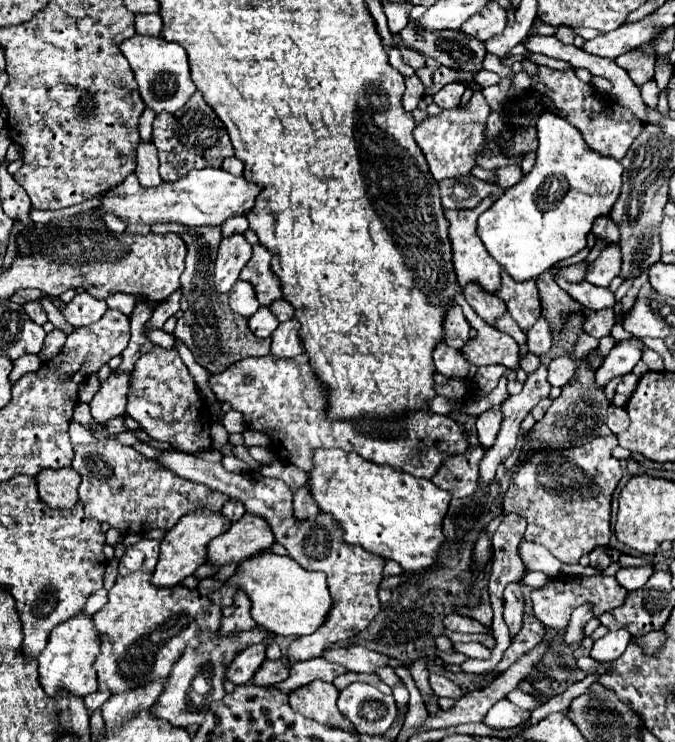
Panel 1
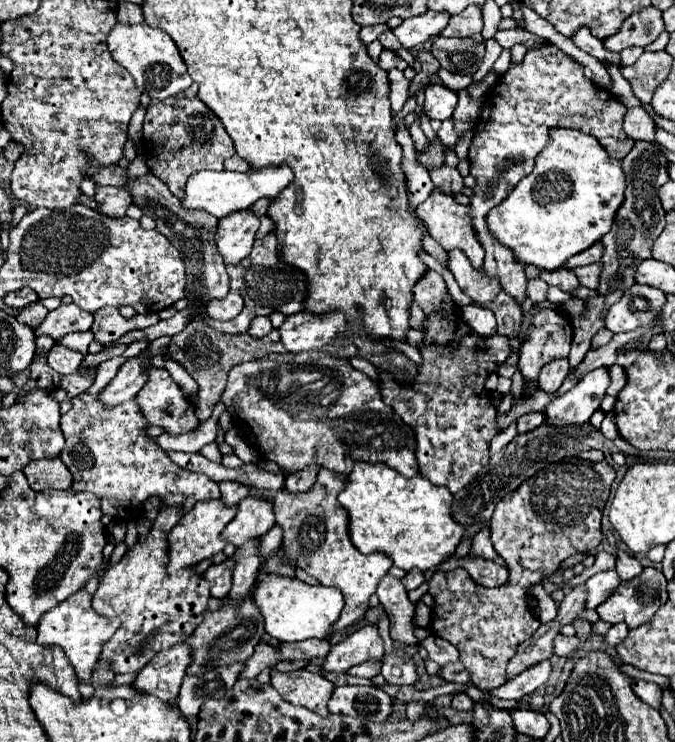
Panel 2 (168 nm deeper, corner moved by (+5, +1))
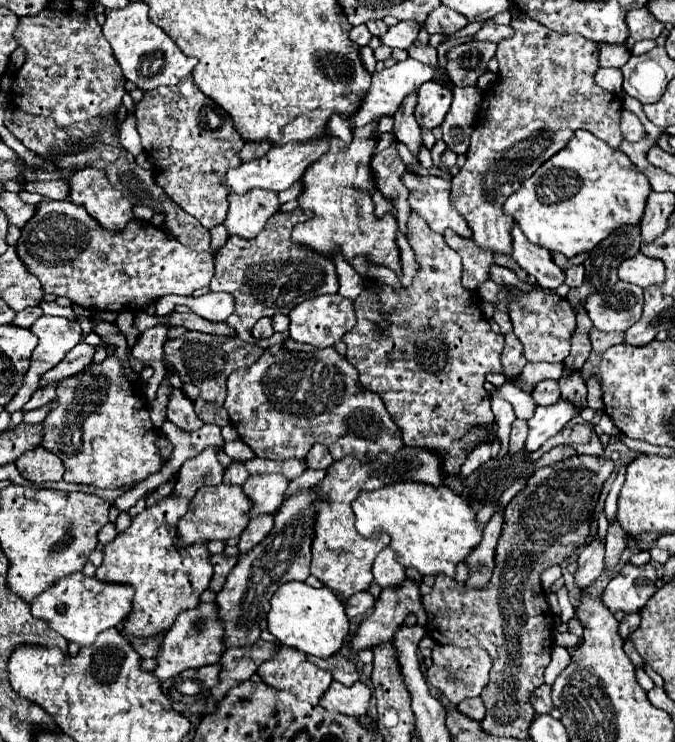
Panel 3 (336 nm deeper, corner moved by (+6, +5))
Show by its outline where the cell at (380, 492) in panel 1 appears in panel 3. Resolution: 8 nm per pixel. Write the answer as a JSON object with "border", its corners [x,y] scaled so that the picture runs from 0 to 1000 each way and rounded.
{"border":[[[590,648],[554,662],[539,659],[521,678],[521,686],[533,721],[554,724],[560,718],[575,718],[587,756],[599,764],[619,767],[625,775],[658,772],[673,778],[676,759],[687,756],[714,726],[714,713],[705,708],[705,691],[661,654],[643,656],[619,648]]]}

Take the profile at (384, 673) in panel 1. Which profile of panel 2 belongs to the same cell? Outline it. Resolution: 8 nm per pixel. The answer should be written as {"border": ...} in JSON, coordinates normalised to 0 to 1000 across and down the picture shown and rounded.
{"border":[[[553,888],[553,891],[535,894],[535,896],[529,896],[529,899],[520,899],[514,907],[517,907],[517,910],[529,910],[529,912],[544,912],[544,915],[550,915],[550,912],[556,912],[556,910],[561,907],[561,902],[564,902],[564,891]]]}

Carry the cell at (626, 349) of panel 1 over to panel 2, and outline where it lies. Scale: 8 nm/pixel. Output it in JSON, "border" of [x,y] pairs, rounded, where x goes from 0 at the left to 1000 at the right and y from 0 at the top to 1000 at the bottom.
{"border":[[[899,495],[879,497],[870,503],[861,516],[843,524],[837,532],[828,532],[804,551],[807,570],[816,575],[837,573],[864,573],[887,551],[890,538],[902,522]]]}

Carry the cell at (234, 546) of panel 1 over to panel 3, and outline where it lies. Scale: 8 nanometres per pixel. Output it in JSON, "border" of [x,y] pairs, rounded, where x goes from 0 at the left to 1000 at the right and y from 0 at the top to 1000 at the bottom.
{"border":[[[370,640],[359,656],[364,670],[373,675],[367,697],[376,699],[406,691],[421,675],[424,656],[427,646],[421,646],[418,640]]]}

